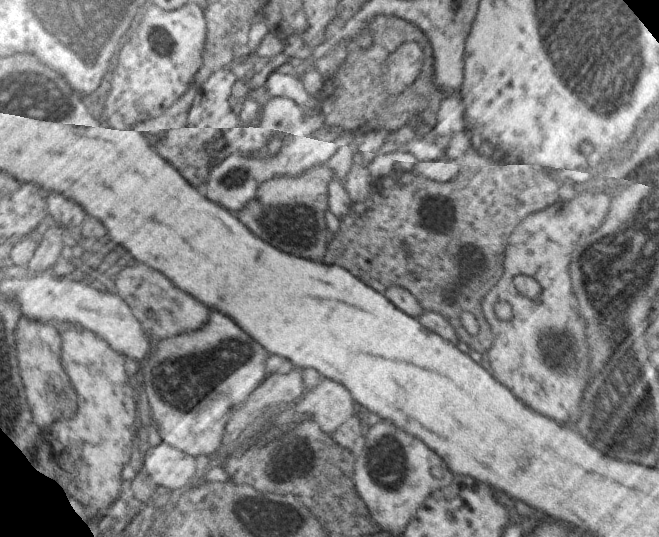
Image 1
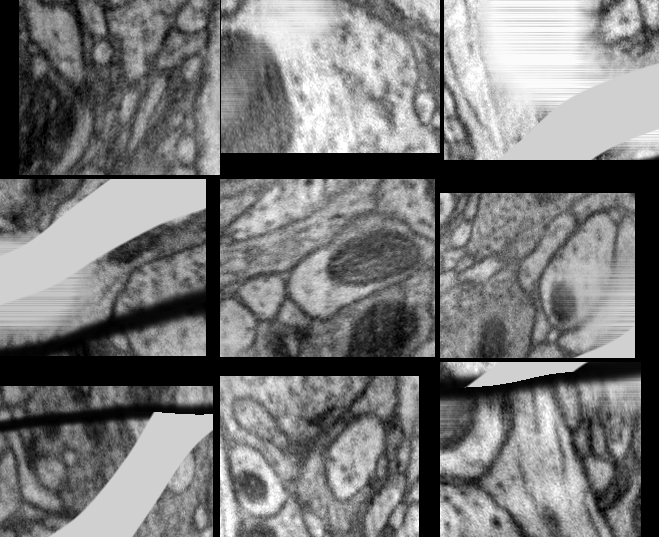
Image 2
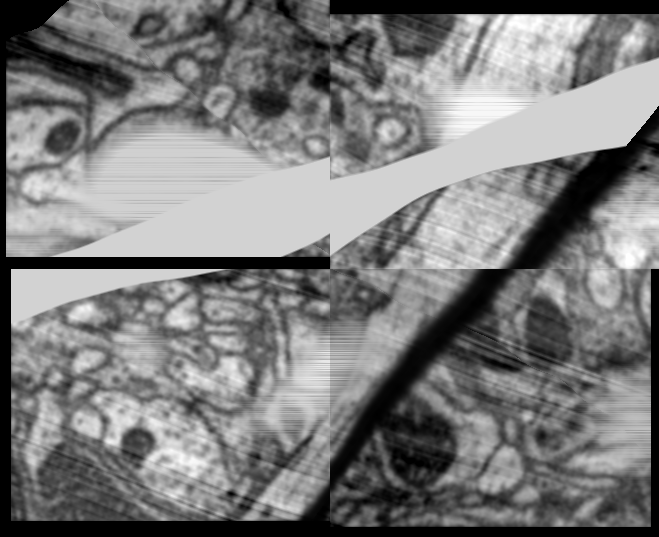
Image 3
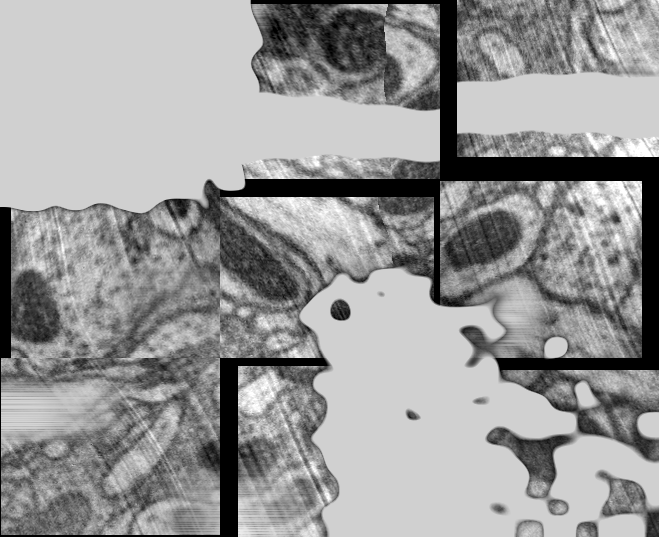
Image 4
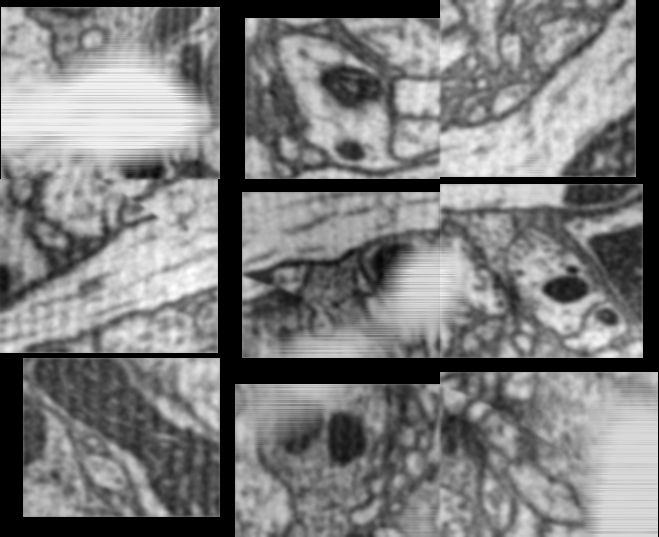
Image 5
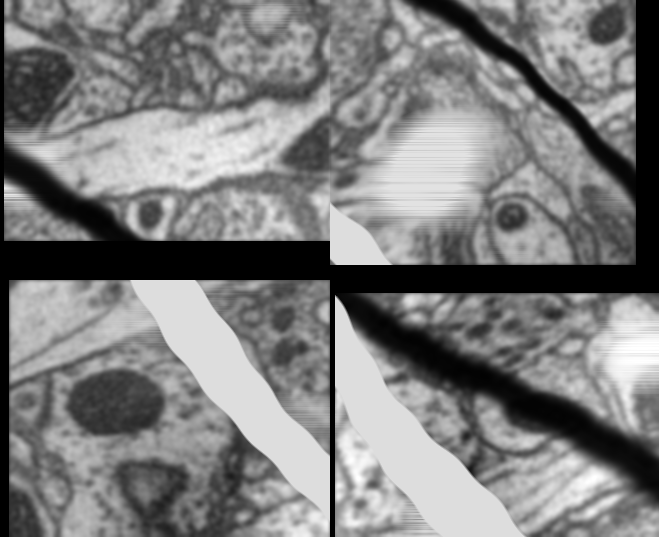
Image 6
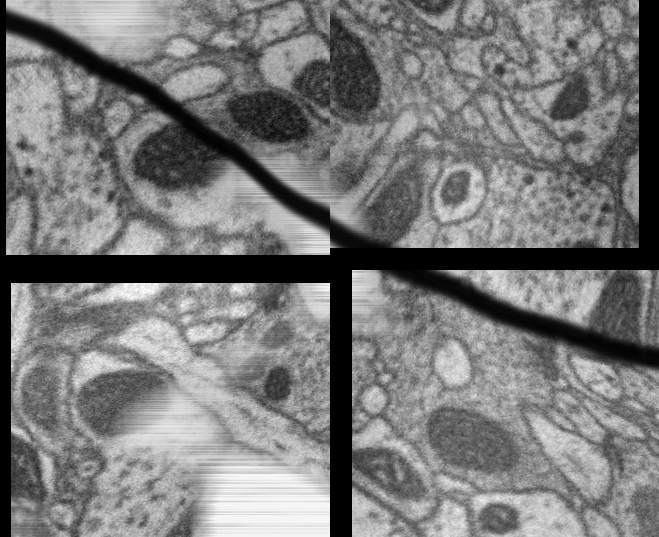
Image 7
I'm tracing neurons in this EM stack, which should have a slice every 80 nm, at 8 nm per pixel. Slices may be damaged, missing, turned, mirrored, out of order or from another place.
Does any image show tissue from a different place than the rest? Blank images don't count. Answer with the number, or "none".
none

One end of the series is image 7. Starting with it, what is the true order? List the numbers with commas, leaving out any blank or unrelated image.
7, 4, 2, 6, 3, 1, 5

